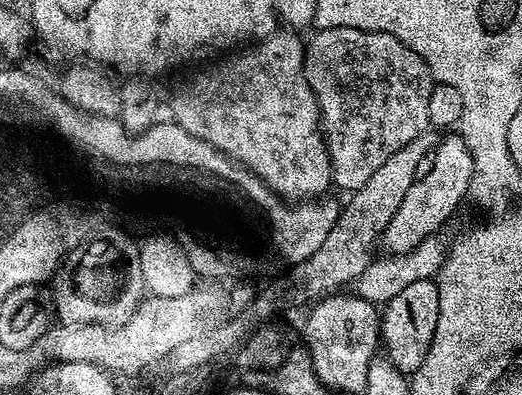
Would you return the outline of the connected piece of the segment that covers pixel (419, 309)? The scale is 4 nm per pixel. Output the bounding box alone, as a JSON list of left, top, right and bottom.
[380,279,439,375]

